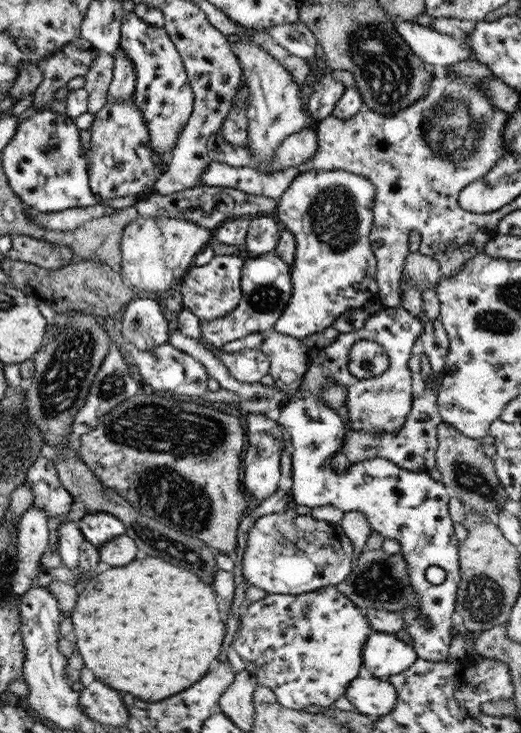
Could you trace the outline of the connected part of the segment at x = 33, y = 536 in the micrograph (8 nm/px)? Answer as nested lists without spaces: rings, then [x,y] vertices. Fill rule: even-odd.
[[[28,506],[18,525],[16,572],[8,588],[12,595],[23,595],[34,584],[38,575],[40,558],[49,548],[48,518],[38,506]]]

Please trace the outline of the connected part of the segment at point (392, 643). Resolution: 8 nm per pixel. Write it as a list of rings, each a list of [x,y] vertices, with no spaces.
[[[377,631],[368,636],[364,648],[362,648],[362,662],[372,677],[388,681],[390,676],[395,676],[408,670],[418,660],[416,650],[409,641],[402,641],[394,633]]]

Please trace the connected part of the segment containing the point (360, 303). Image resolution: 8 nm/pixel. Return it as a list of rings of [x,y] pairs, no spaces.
[[[312,169],[310,172],[298,174],[292,180],[292,184],[279,198],[277,211],[274,213],[281,227],[290,230],[296,242],[291,268],[292,297],[283,314],[274,323],[276,332],[306,340],[308,336],[330,328],[344,312],[358,311],[368,302],[379,300],[377,261],[369,240],[373,224],[374,197],[376,188],[370,180],[346,170]]]

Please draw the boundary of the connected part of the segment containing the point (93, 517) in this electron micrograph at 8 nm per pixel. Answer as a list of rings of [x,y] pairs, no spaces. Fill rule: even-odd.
[[[104,512],[87,513],[78,523],[80,532],[96,548],[110,542],[110,539],[126,532],[124,523],[112,514]]]

